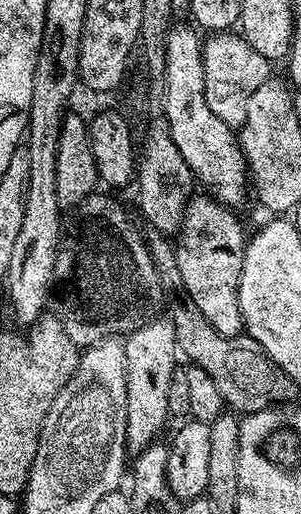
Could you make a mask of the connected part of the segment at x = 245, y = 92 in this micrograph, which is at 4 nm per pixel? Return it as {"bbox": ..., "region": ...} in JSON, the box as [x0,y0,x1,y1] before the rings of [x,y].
{"bbox":[201,32,271,128],"region":[[[217,32],[208,38],[204,41],[201,56],[207,108],[211,108],[211,112],[223,120],[223,124],[240,128],[247,120],[247,106],[251,104],[251,96],[271,76],[271,63],[267,56],[255,52],[255,48],[251,48],[251,44],[247,44],[247,40],[238,33]]]}

